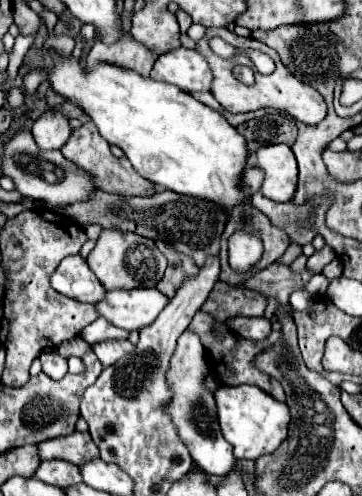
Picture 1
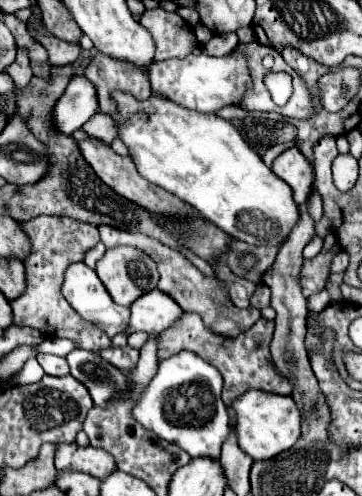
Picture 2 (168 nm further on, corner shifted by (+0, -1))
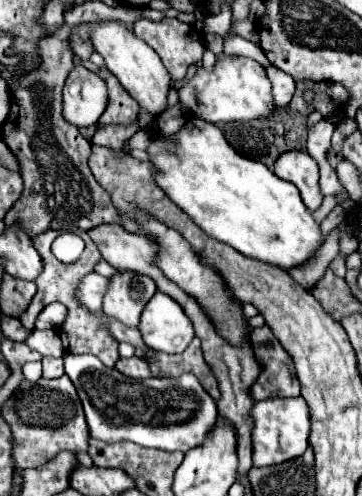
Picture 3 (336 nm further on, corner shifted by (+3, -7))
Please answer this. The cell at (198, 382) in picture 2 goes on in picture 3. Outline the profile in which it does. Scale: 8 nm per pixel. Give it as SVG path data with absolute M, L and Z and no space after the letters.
M63 353L63 361L65 375L73 381L79 393L79 399L85 407L89 433L95 439L107 443L133 441L141 447L187 453L189 449L199 447L217 423L217 405L193 373L165 379L149 377L145 383L121 375L117 369L105 367L95 355L89 353Z

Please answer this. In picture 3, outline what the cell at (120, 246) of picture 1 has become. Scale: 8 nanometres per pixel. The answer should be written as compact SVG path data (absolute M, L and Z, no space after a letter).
M117 271L109 277L103 311L129 327L137 327L139 315L155 291L157 287L151 277L135 271Z

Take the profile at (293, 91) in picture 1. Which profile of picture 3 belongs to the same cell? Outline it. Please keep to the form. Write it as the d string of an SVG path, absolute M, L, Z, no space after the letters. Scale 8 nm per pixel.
M273 65L265 67L265 71L267 71L267 77L269 77L271 85L273 85L273 105L279 107L279 109L287 107L291 97L293 97L293 93L295 93L293 77L287 75L285 71L273 67Z

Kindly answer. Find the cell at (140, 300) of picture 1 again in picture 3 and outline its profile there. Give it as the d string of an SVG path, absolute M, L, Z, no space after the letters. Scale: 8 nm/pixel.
M155 293L145 305L139 331L147 347L165 353L181 353L191 343L195 331L183 309L165 293Z

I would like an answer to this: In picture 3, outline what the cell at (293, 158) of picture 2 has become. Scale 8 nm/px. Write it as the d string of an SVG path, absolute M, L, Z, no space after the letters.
M287 151L283 153L273 167L273 173L279 179L291 181L299 193L303 203L309 211L315 211L321 205L321 191L319 191L319 167L317 161L307 151Z

